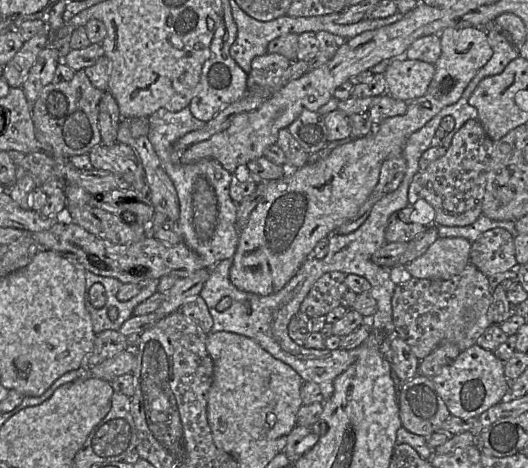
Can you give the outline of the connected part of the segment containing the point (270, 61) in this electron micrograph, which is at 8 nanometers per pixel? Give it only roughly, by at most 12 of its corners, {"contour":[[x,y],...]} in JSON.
{"contour":[[280,54],[255,57],[247,92],[276,84],[292,61]]}

